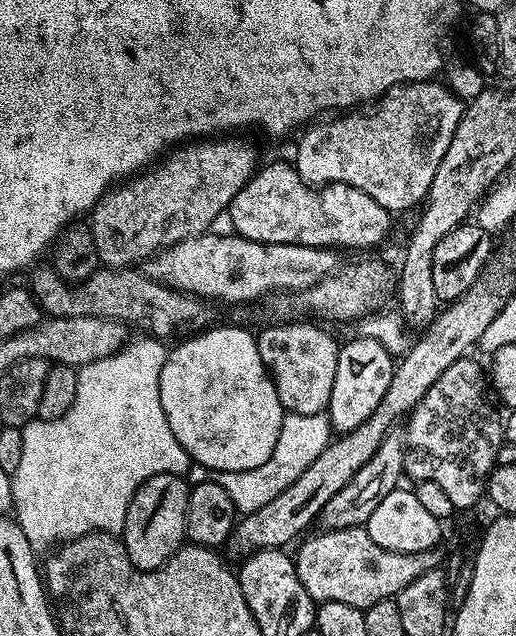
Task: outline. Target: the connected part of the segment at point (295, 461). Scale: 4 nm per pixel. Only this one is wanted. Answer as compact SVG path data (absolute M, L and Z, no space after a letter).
M287 413L282 420L280 440L276 440L276 448L272 448L272 456L260 464L260 468L241 470L240 472L219 473L216 481L230 496L239 515L245 516L256 512L256 508L264 508L268 500L276 500L284 488L291 486L299 476L324 452L324 448L332 441L332 427L329 413L291 414Z

